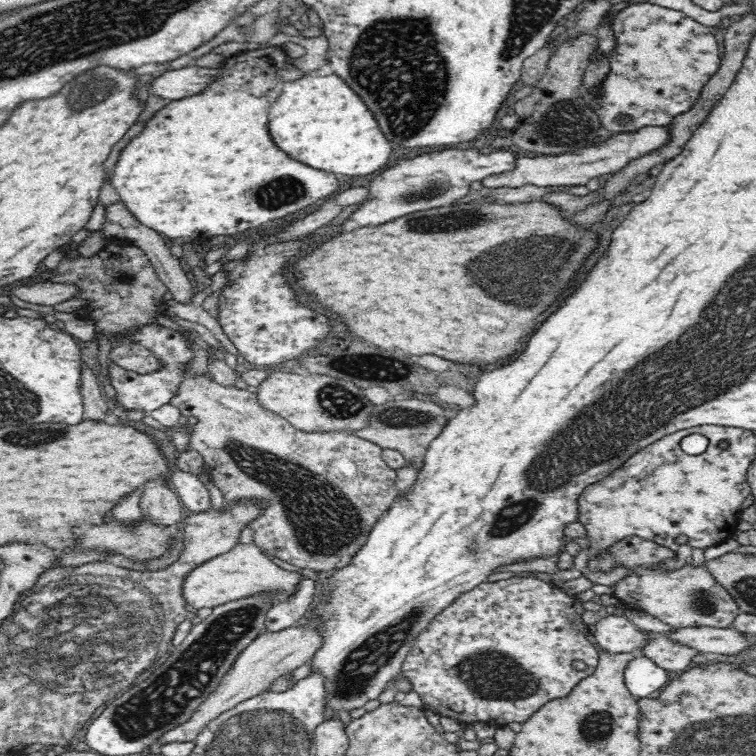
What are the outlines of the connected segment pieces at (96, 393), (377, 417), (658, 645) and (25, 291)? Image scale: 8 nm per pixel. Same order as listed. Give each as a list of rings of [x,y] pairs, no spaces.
[[[86,365],[81,366],[81,393],[83,398],[84,418],[90,420],[106,420],[108,406],[106,399],[102,398],[100,383],[96,373]]]
[[[418,398],[388,401],[385,404],[375,405],[368,420],[368,426],[356,430],[354,434],[381,446],[398,450],[404,457],[405,465],[411,464],[414,468],[421,469],[429,444],[442,432],[448,422],[446,410],[432,401]]]
[[[651,632],[650,640],[640,650],[640,654],[653,660],[660,668],[672,672],[672,670],[686,670],[689,665],[693,666],[692,658],[702,652],[670,640],[665,634]]]
[[[46,281],[35,283],[31,286],[22,285],[14,287],[11,290],[11,294],[14,294],[16,298],[20,298],[20,300],[24,300],[24,302],[54,306],[54,304],[74,298],[76,285],[72,283]]]

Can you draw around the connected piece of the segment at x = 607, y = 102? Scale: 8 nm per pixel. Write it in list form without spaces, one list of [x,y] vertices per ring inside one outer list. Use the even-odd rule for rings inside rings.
[[[648,1],[628,5],[611,18],[611,29],[617,40],[615,49],[609,56],[610,73],[600,84],[599,90],[592,97],[584,90],[584,100],[601,120],[601,125],[615,134],[646,128],[646,126],[670,126],[679,114],[692,108],[698,101],[704,86],[718,72],[722,64],[718,43],[714,37],[714,27],[707,27],[687,16],[684,12],[665,8]],[[622,114],[630,116],[630,124],[619,124]]]

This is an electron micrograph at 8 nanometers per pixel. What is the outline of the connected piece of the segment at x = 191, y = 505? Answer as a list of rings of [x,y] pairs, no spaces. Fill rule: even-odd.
[[[178,470],[172,474],[172,484],[178,490],[178,498],[189,512],[200,513],[211,509],[210,492],[196,475]]]

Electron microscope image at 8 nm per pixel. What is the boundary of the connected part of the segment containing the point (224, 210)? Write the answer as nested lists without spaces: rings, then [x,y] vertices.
[[[280,46],[228,57],[221,66],[224,74],[212,81],[206,90],[162,106],[144,126],[144,134],[134,138],[118,160],[112,184],[121,202],[143,225],[170,238],[188,240],[230,236],[280,219],[289,222],[284,216],[302,208],[313,209],[319,201],[329,200],[330,196],[334,198],[340,188],[337,174],[314,170],[292,160],[286,152],[278,150],[268,132],[270,104],[283,90],[284,82],[277,78],[277,73],[290,63],[291,58]]]

